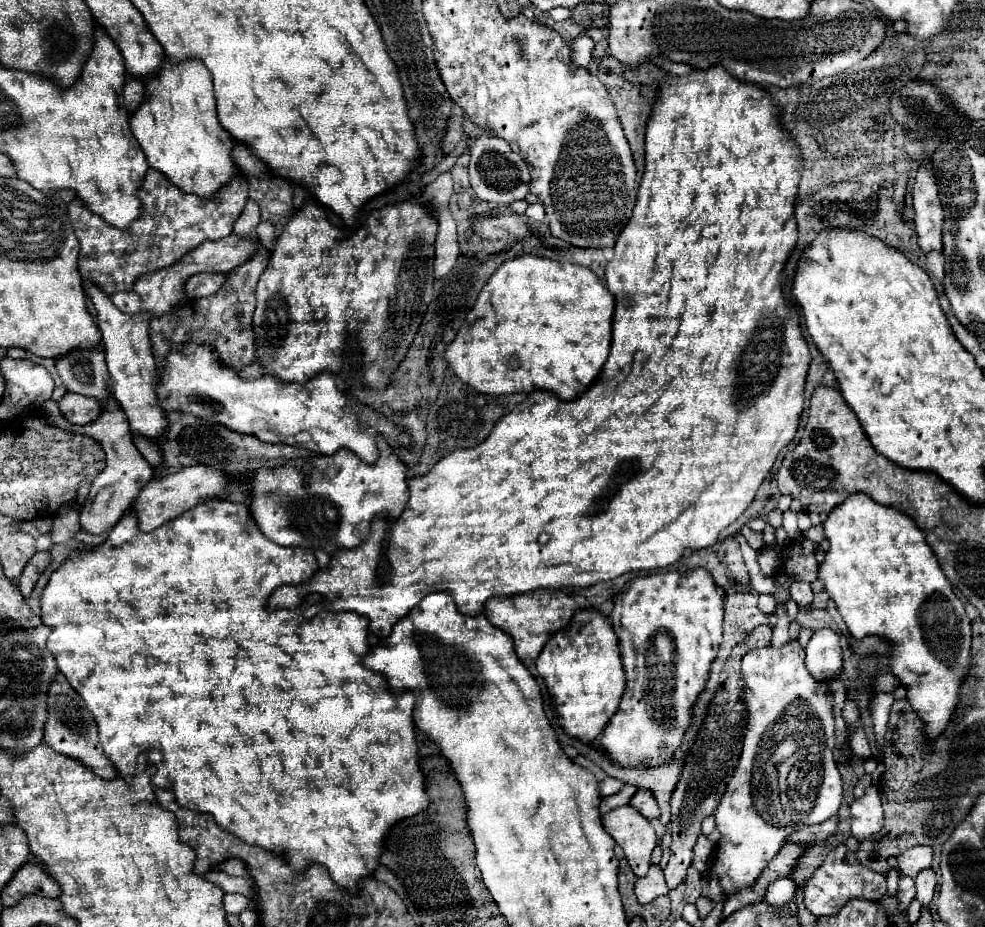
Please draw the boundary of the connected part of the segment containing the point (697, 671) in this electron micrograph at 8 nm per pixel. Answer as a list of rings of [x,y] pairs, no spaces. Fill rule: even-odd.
[[[701,567],[637,577],[629,583],[625,593],[619,593],[613,599],[611,625],[619,637],[627,687],[619,711],[611,717],[603,731],[601,747],[619,767],[649,769],[663,765],[671,761],[673,753],[681,745],[683,735],[691,725],[691,709],[705,689],[711,663],[717,657],[723,631],[723,591],[713,583],[711,573]]]

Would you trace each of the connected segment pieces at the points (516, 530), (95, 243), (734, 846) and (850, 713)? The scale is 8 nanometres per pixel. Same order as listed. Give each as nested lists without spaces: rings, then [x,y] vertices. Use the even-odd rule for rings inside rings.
[[[715,65],[715,67],[709,67],[709,69],[695,69],[693,73],[685,75],[685,77],[669,77],[665,81],[659,83],[659,95],[657,95],[657,101],[653,105],[653,111],[651,111],[651,117],[649,117],[649,123],[647,123],[647,131],[645,131],[645,173],[643,173],[643,179],[641,179],[641,185],[639,185],[639,193],[637,193],[637,205],[633,209],[633,215],[629,219],[629,223],[625,225],[625,229],[621,231],[617,243],[615,243],[615,257],[611,263],[607,263],[607,271],[605,271],[605,281],[607,281],[607,289],[615,295],[615,317],[613,317],[613,343],[611,343],[611,353],[609,353],[609,359],[607,359],[607,365],[599,377],[599,381],[593,385],[591,391],[587,391],[583,397],[575,399],[575,401],[561,401],[557,399],[553,393],[547,393],[547,391],[533,391],[521,405],[517,405],[509,415],[505,415],[497,425],[495,429],[491,431],[491,435],[487,437],[487,441],[483,441],[481,445],[473,447],[473,449],[457,449],[455,453],[449,453],[447,457],[443,457],[427,475],[421,475],[421,477],[413,477],[409,479],[409,501],[407,501],[407,507],[401,511],[401,515],[393,521],[389,521],[387,515],[379,515],[371,521],[371,529],[369,533],[365,535],[363,543],[355,549],[339,549],[331,555],[331,561],[327,565],[327,569],[319,569],[307,583],[301,583],[301,585],[283,585],[279,589],[275,589],[269,597],[269,607],[271,609],[299,609],[299,605],[305,601],[307,595],[311,593],[317,593],[321,595],[323,601],[327,601],[327,605],[333,609],[333,611],[355,611],[357,615],[365,615],[369,619],[369,629],[379,635],[379,637],[387,637],[393,629],[393,625],[403,619],[425,595],[429,593],[435,593],[435,591],[447,591],[457,609],[463,613],[463,615],[479,615],[483,611],[483,605],[491,599],[491,597],[511,597],[511,595],[519,595],[519,593],[529,593],[529,591],[535,591],[535,589],[581,589],[581,587],[591,587],[595,583],[601,583],[601,581],[611,581],[627,571],[643,571],[643,569],[659,569],[659,567],[669,567],[673,563],[677,563],[685,551],[697,551],[697,549],[703,549],[703,547],[709,547],[717,541],[719,533],[729,527],[733,521],[737,521],[737,517],[751,505],[759,485],[763,483],[763,479],[767,477],[767,473],[771,471],[779,451],[783,447],[787,447],[797,429],[799,429],[799,417],[803,413],[803,405],[805,405],[805,379],[807,379],[807,369],[811,365],[811,355],[809,355],[809,347],[807,347],[807,341],[803,339],[803,333],[801,333],[801,327],[799,327],[799,313],[793,313],[789,307],[787,307],[787,299],[783,295],[783,289],[781,289],[781,271],[791,255],[791,251],[795,249],[795,243],[797,243],[797,221],[795,221],[795,201],[797,201],[797,187],[799,187],[799,179],[801,179],[801,171],[803,171],[803,159],[801,159],[801,151],[799,151],[799,145],[793,141],[793,137],[787,133],[787,129],[783,127],[783,121],[779,119],[779,107],[773,103],[771,95],[767,91],[763,91],[761,87],[757,87],[755,83],[743,83],[739,79],[735,79],[731,73],[727,73],[721,65]],[[381,557],[385,557],[387,565],[389,565],[389,571],[385,575],[379,577],[379,565],[381,565]]]
[[[149,169],[139,189],[139,199],[143,203],[141,217],[125,231],[105,225],[101,217],[85,209],[85,205],[75,199],[69,203],[69,211],[81,245],[79,273],[85,281],[97,285],[107,295],[131,291],[139,277],[175,265],[203,241],[227,237],[233,223],[241,215],[247,198],[248,180],[243,176],[234,177],[213,199],[203,199],[175,189],[175,185],[171,185],[163,173]]]
[[[793,641],[779,649],[755,649],[741,661],[747,703],[747,729],[739,765],[729,779],[725,795],[721,797],[721,803],[715,811],[715,821],[721,837],[717,841],[717,855],[711,865],[711,869],[715,869],[715,873],[719,875],[719,881],[727,895],[735,893],[735,889],[753,885],[765,865],[785,845],[787,835],[801,827],[827,821],[829,817],[837,815],[841,805],[843,783],[833,759],[833,695],[825,683],[815,681],[811,675],[807,675],[803,657],[805,651],[799,647],[797,641]]]
[[[847,699],[845,705],[843,705],[842,717],[845,723],[853,723],[853,721],[859,721],[859,709],[857,709],[857,703],[853,699]]]

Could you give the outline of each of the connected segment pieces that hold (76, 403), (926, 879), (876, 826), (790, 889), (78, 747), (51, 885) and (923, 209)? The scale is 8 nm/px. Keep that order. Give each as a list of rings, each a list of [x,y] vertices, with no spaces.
[[[67,393],[59,401],[59,407],[61,407],[63,415],[67,417],[67,421],[73,425],[89,425],[89,423],[97,421],[99,415],[103,413],[103,405],[99,405],[97,399],[91,399],[85,395],[75,395],[75,393]]]
[[[931,869],[921,871],[915,877],[915,887],[917,887],[917,901],[921,905],[931,905],[931,899],[935,893],[935,873]]]
[[[871,785],[861,799],[851,805],[851,833],[855,839],[871,837],[883,827],[883,807],[875,785]]]
[[[785,877],[785,879],[773,881],[773,883],[767,887],[767,891],[765,891],[765,901],[771,903],[771,905],[783,907],[783,905],[787,905],[795,895],[797,895],[797,885],[795,885],[795,881],[791,881],[789,877]]]
[[[61,673],[55,675],[55,681],[49,687],[47,703],[49,703],[49,717],[45,723],[45,743],[51,745],[51,749],[57,753],[71,757],[75,761],[81,761],[81,765],[91,769],[101,779],[115,777],[117,771],[101,749],[101,743],[97,737],[97,723],[93,719],[93,713],[87,709],[83,697],[69,685],[69,681]]]
[[[27,863],[15,873],[15,877],[1,891],[1,901],[5,907],[13,907],[27,895],[59,899],[59,885],[43,867]]]
[[[921,161],[915,183],[913,183],[913,223],[917,229],[917,241],[923,253],[929,251],[941,251],[943,249],[943,205],[939,199],[939,187],[935,185],[935,177],[931,173],[931,169],[927,169],[927,161]]]

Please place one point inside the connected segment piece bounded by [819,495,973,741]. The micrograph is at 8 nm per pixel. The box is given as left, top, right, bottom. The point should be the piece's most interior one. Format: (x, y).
(884, 578)

